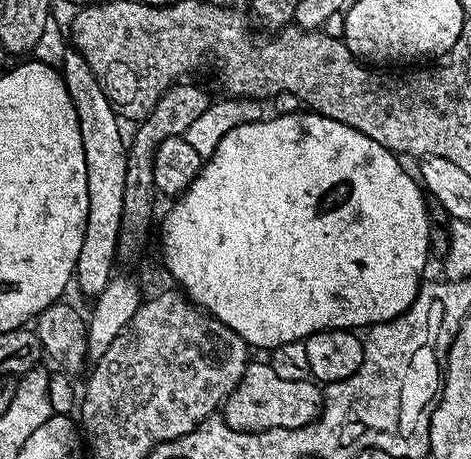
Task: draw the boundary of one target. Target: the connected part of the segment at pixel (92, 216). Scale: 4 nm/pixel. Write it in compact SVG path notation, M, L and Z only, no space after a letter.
M69 48L60 65L67 91L78 112L78 129L82 132L82 152L86 152L86 232L82 236L82 248L78 252L74 286L77 286L88 300L95 300L114 277L118 266L119 225L122 224L122 202L125 195L126 166L129 147L126 136L120 131L121 119L112 102L98 84L90 64L75 48Z

